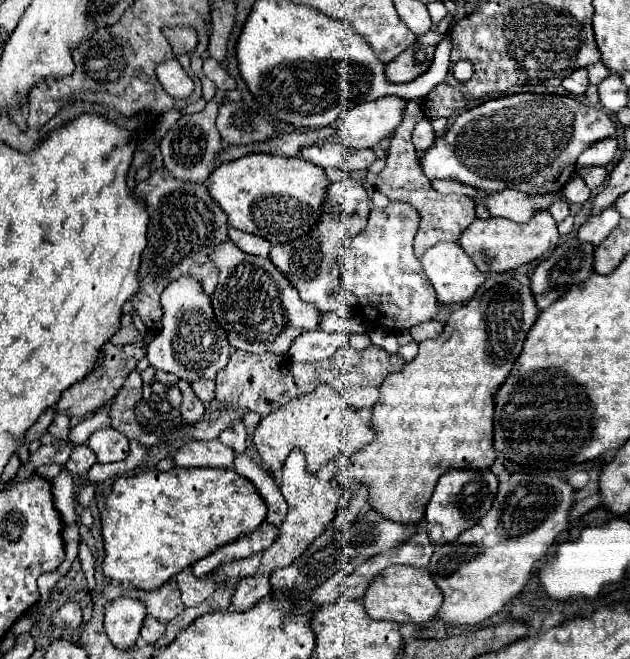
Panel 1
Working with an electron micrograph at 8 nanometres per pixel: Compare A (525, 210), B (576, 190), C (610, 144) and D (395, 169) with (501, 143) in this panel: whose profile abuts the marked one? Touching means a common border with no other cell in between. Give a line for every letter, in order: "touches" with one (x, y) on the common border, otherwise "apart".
A: touches (522, 191)
B: touches (567, 182)
C: touches (588, 146)
D: touches (423, 172)

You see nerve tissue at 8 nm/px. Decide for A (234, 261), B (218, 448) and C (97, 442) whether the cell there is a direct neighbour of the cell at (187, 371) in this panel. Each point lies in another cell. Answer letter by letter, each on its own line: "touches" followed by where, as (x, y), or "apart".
A: touches (218, 323)
B: apart
C: apart

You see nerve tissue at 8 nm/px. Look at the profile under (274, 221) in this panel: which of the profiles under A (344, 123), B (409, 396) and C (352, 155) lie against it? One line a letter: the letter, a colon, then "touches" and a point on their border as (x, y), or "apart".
A: apart
B: apart
C: touches (311, 162)

